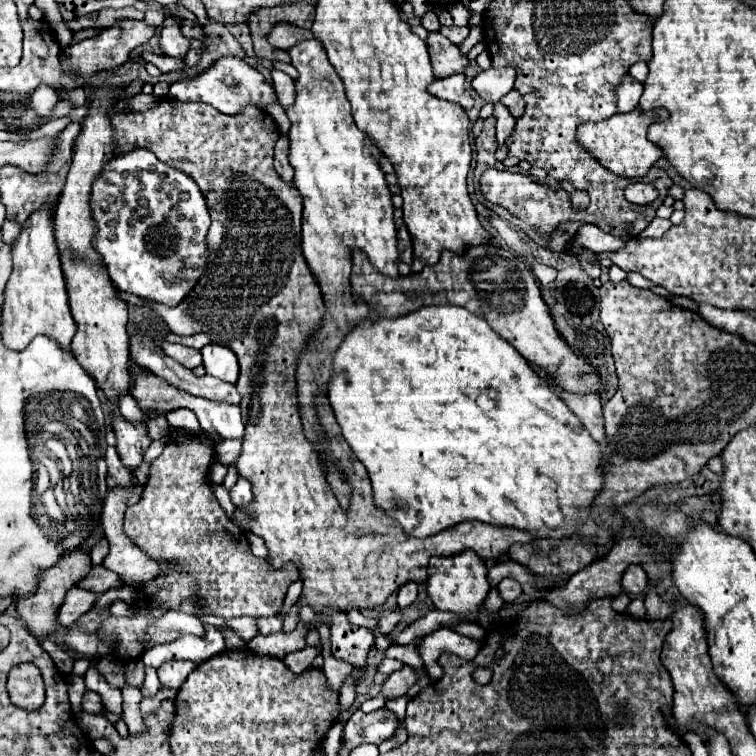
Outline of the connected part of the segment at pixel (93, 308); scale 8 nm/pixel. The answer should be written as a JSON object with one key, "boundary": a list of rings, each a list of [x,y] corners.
{"boundary":[[[98,89],[96,99],[90,103],[90,113],[84,119],[82,133],[76,141],[72,167],[66,179],[66,187],[62,191],[62,197],[56,207],[56,243],[60,249],[62,269],[64,277],[68,281],[68,295],[70,295],[70,307],[76,321],[76,335],[70,345],[72,357],[92,375],[96,385],[104,391],[104,395],[118,403],[120,395],[130,393],[130,353],[128,353],[128,307],[122,299],[116,297],[116,289],[112,281],[108,279],[108,271],[102,265],[100,255],[92,249],[92,237],[98,231],[96,223],[90,215],[90,189],[92,181],[102,171],[104,163],[114,155],[114,129],[108,119],[108,111],[114,109],[112,95],[114,89]]]}

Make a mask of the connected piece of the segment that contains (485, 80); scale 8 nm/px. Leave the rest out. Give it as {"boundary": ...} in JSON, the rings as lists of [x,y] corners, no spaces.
{"boundary":[[[504,67],[504,69],[488,69],[488,71],[480,71],[470,87],[486,101],[486,103],[496,103],[502,99],[502,95],[506,95],[508,91],[512,91],[516,79],[516,71],[512,67]]]}

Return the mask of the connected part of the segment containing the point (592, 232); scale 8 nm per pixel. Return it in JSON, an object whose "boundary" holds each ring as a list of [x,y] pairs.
{"boundary":[[[582,225],[578,229],[574,241],[586,249],[620,249],[620,247],[624,247],[622,239],[612,237],[610,233],[604,233],[596,225]]]}

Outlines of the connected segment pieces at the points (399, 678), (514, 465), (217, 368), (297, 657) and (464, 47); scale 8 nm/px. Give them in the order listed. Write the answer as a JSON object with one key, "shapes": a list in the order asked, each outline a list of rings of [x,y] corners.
{"shapes":[[[[404,665],[402,669],[394,671],[394,673],[388,677],[388,681],[382,685],[382,695],[384,695],[386,699],[398,697],[398,695],[406,695],[408,689],[420,679],[420,675],[428,675],[426,667],[422,669],[422,673],[418,673],[418,671],[414,671],[412,667]]],[[[434,305],[434,307],[422,307],[398,319],[382,317],[370,309],[370,319],[354,327],[354,331],[344,339],[344,343],[336,351],[334,375],[330,381],[328,399],[344,439],[348,441],[356,457],[364,463],[364,467],[368,469],[372,489],[374,489],[374,503],[380,509],[384,509],[388,517],[396,519],[408,535],[428,537],[444,529],[450,529],[462,521],[482,521],[482,523],[500,525],[500,527],[516,527],[540,539],[546,539],[546,537],[570,539],[572,535],[576,535],[582,543],[594,543],[596,547],[600,547],[600,545],[606,545],[616,535],[620,535],[624,527],[626,519],[622,519],[616,511],[604,511],[592,523],[590,505],[594,503],[596,495],[602,491],[602,485],[604,485],[602,447],[590,437],[590,433],[584,429],[580,419],[566,407],[566,403],[546,385],[546,379],[538,375],[506,339],[502,339],[496,331],[492,331],[492,327],[484,319],[472,315],[466,309],[460,309],[454,305]]],[[[208,343],[206,347],[202,347],[202,355],[204,355],[204,369],[208,375],[218,377],[220,381],[226,383],[236,383],[238,359],[232,349],[218,343]]],[[[304,647],[302,651],[298,651],[298,653],[288,653],[286,657],[284,657],[284,663],[286,663],[286,667],[290,667],[290,671],[294,673],[294,675],[300,675],[300,671],[306,671],[310,665],[312,665],[312,661],[314,661],[314,657],[320,653],[320,649],[314,649],[314,647]]],[[[471,27],[468,37],[458,45],[461,54],[466,56],[470,49],[472,49],[476,43],[482,41],[482,39],[484,39],[484,34],[482,34],[482,27]]]]}

